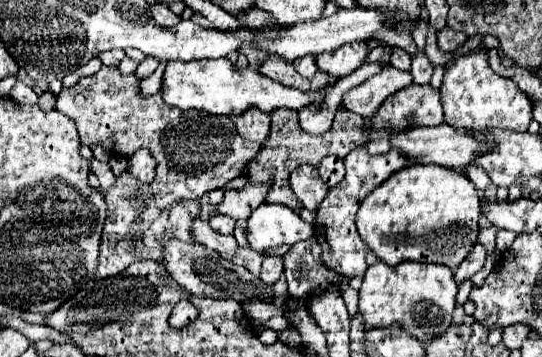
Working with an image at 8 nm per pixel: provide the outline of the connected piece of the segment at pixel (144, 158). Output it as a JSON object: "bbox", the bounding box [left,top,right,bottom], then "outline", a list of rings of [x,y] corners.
{"bbox":[129,148,155,182],"outline":[[[139,148],[131,158],[129,158],[129,174],[139,178],[141,182],[153,182],[155,178],[155,158],[147,148]]]}

